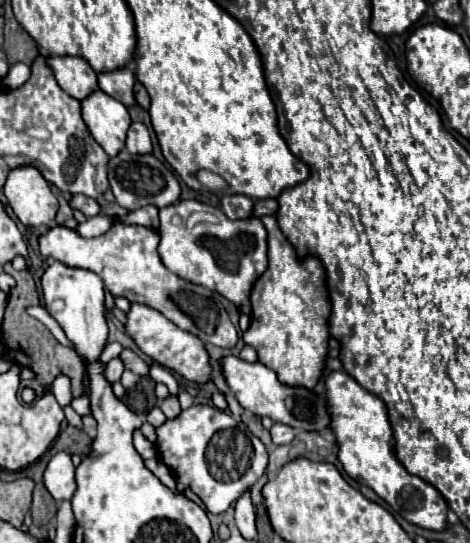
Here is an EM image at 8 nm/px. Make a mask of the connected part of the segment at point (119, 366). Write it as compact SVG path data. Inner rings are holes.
M119 357L113 359L113 361L109 361L109 363L105 365L105 371L103 371L105 379L107 379L111 385L121 379L121 373L123 373L123 361L121 361Z

